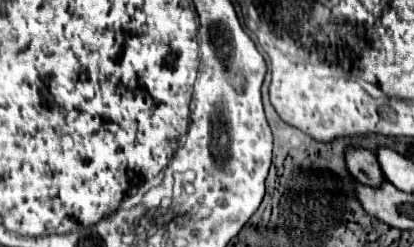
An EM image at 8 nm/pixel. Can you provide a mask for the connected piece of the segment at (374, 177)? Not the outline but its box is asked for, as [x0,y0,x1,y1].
[345,146,383,186]

